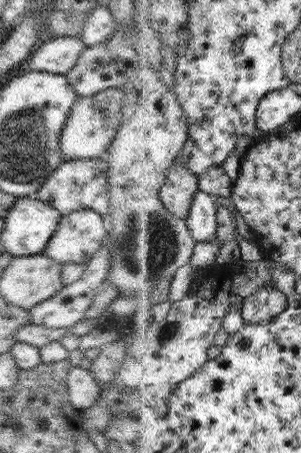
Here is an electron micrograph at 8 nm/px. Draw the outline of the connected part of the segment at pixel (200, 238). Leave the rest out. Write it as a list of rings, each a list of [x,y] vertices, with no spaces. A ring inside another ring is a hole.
[[[202,191],[194,198],[194,206],[187,222],[189,230],[198,242],[217,242],[220,209],[217,197]]]

